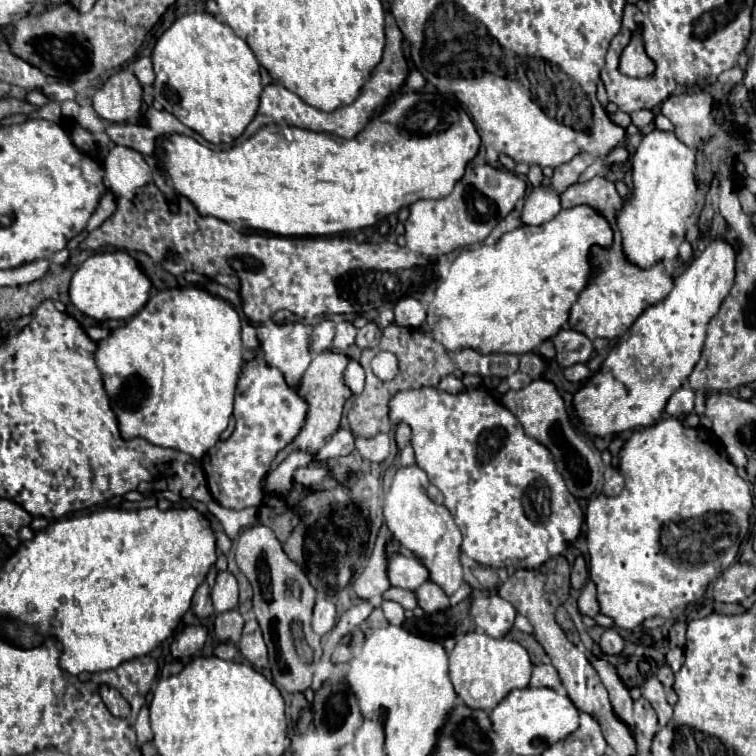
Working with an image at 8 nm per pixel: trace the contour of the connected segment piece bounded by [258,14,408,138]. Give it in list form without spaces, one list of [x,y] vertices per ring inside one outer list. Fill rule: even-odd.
[[[386,14],[386,46],[384,46],[382,60],[372,70],[370,78],[366,80],[366,84],[360,90],[360,96],[352,104],[340,106],[334,112],[322,112],[322,110],[306,104],[304,100],[300,100],[294,92],[286,90],[284,86],[268,84],[262,92],[258,112],[272,116],[272,120],[278,122],[278,124],[296,126],[296,128],[304,128],[304,130],[310,130],[310,132],[324,132],[324,134],[332,134],[332,136],[338,136],[338,138],[356,138],[358,132],[368,122],[370,114],[380,110],[390,100],[390,96],[402,88],[406,76],[408,76],[408,64],[406,64],[406,58],[404,58],[404,52],[402,52],[402,32],[398,30],[394,18],[390,14]]]

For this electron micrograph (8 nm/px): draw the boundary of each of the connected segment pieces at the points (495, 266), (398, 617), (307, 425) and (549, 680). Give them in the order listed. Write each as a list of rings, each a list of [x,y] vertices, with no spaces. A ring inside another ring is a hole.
[[[574,206],[570,210],[562,210],[558,216],[554,216],[550,222],[544,222],[540,226],[522,226],[518,230],[512,230],[508,234],[504,234],[494,246],[478,246],[478,248],[472,248],[472,250],[462,250],[458,254],[458,258],[452,262],[450,266],[450,274],[442,280],[442,284],[434,290],[434,298],[430,302],[430,308],[428,308],[428,318],[426,318],[426,326],[430,328],[432,336],[442,342],[446,346],[446,350],[450,352],[460,352],[462,346],[468,346],[480,354],[492,354],[492,352],[506,352],[506,354],[528,354],[532,352],[532,348],[536,350],[544,340],[556,336],[556,332],[560,332],[566,322],[568,322],[568,312],[578,296],[578,292],[588,284],[588,278],[590,278],[590,248],[592,246],[602,246],[602,248],[608,248],[612,242],[612,226],[606,222],[604,216],[596,214],[590,206]]]
[[[382,602],[382,612],[390,624],[400,626],[404,622],[404,608],[396,602]]]
[[[320,352],[312,358],[310,366],[306,368],[304,376],[298,384],[298,394],[308,404],[308,416],[304,422],[304,428],[298,434],[298,448],[306,454],[316,454],[320,444],[330,438],[340,428],[340,418],[344,412],[344,404],[352,396],[348,386],[344,384],[344,370],[346,370],[348,358],[334,352]]]
[[[534,666],[532,668],[532,678],[530,678],[530,686],[538,688],[538,686],[546,686],[552,690],[560,688],[560,680],[558,680],[558,672],[554,670],[554,666]]]

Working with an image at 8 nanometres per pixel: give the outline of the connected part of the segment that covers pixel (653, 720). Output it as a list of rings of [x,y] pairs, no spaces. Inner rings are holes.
[[[640,698],[634,702],[634,724],[636,724],[636,732],[644,734],[646,738],[652,738],[660,728],[656,712],[652,710],[646,698]]]

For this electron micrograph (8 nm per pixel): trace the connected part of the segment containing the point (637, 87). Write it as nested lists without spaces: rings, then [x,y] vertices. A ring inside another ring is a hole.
[[[628,4],[630,8],[624,10],[624,24],[622,24],[622,30],[614,36],[614,40],[610,42],[610,50],[606,54],[606,66],[602,70],[602,82],[606,86],[606,92],[608,92],[608,98],[612,104],[616,104],[622,112],[626,114],[632,114],[636,110],[654,110],[658,108],[670,94],[674,94],[676,90],[676,82],[672,78],[672,72],[670,72],[670,66],[668,66],[668,60],[664,60],[660,48],[658,48],[658,40],[656,40],[656,28],[652,26],[650,18],[640,12],[636,6]],[[638,22],[642,26],[642,34],[644,34],[644,44],[646,44],[646,54],[650,56],[650,60],[656,64],[656,72],[652,72],[652,76],[646,76],[646,78],[628,78],[624,74],[618,72],[618,56],[622,52],[622,48],[628,44],[630,36],[636,32],[638,28]]]

